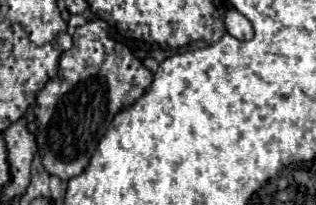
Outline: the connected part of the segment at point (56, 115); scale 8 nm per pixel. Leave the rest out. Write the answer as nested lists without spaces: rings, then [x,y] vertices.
[[[102,19],[88,21],[74,33],[74,43],[60,55],[58,75],[38,93],[32,109],[36,115],[36,141],[42,165],[50,175],[68,181],[80,175],[90,157],[110,127],[114,115],[130,107],[150,85],[152,73],[142,65],[132,51],[108,35],[108,25]]]

